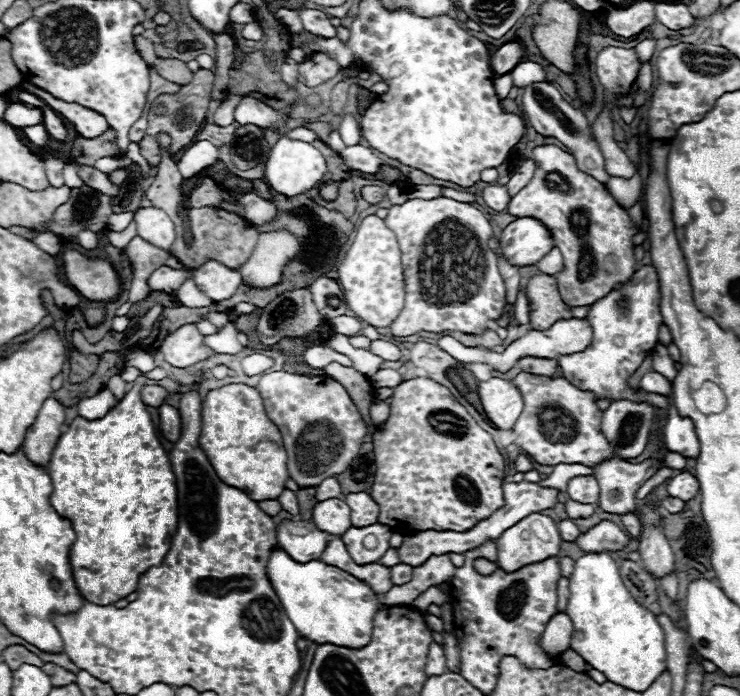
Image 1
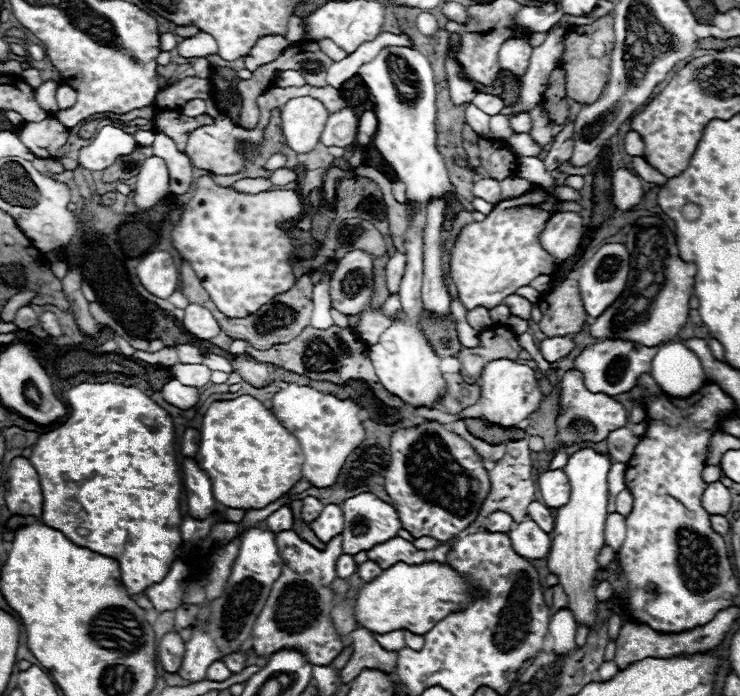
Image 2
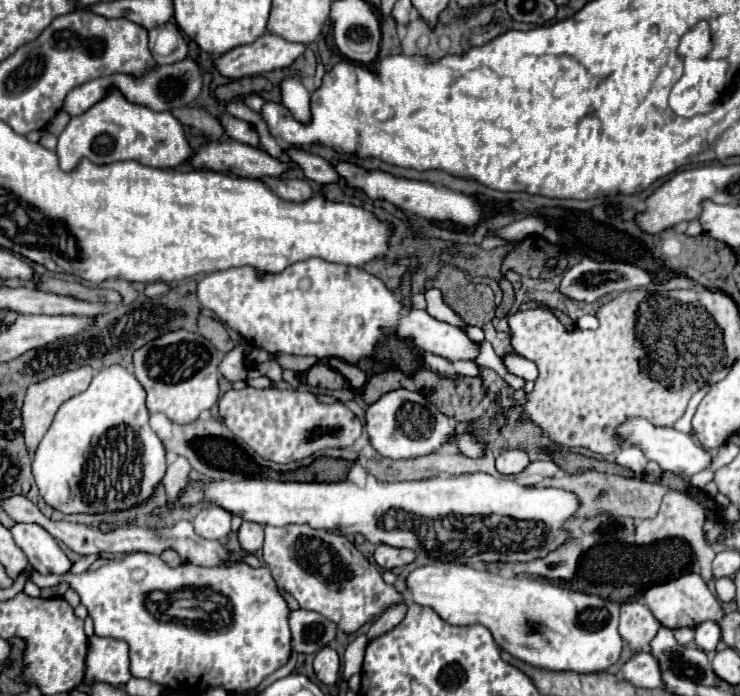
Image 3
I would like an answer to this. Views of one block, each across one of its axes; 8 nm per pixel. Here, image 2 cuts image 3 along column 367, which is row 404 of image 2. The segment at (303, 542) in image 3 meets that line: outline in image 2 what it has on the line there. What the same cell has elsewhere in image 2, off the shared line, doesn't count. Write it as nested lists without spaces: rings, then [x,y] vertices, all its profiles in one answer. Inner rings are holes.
[[[572,368],[568,370],[562,380],[560,380],[560,412],[556,418],[556,436],[558,436],[558,446],[572,446],[572,444],[596,444],[608,438],[610,432],[626,426],[628,422],[628,412],[626,408],[616,402],[610,394],[604,392],[590,392],[584,386],[584,376]]]

